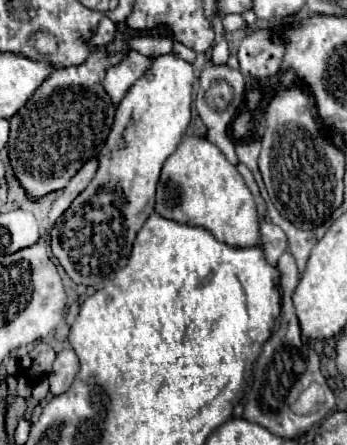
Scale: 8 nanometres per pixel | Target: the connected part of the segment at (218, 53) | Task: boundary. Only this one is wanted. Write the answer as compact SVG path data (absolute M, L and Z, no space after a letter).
M223 38L221 42L217 42L217 44L213 46L211 60L213 60L215 64L221 64L221 62L225 62L227 58L229 58L229 46L227 46L227 40Z

